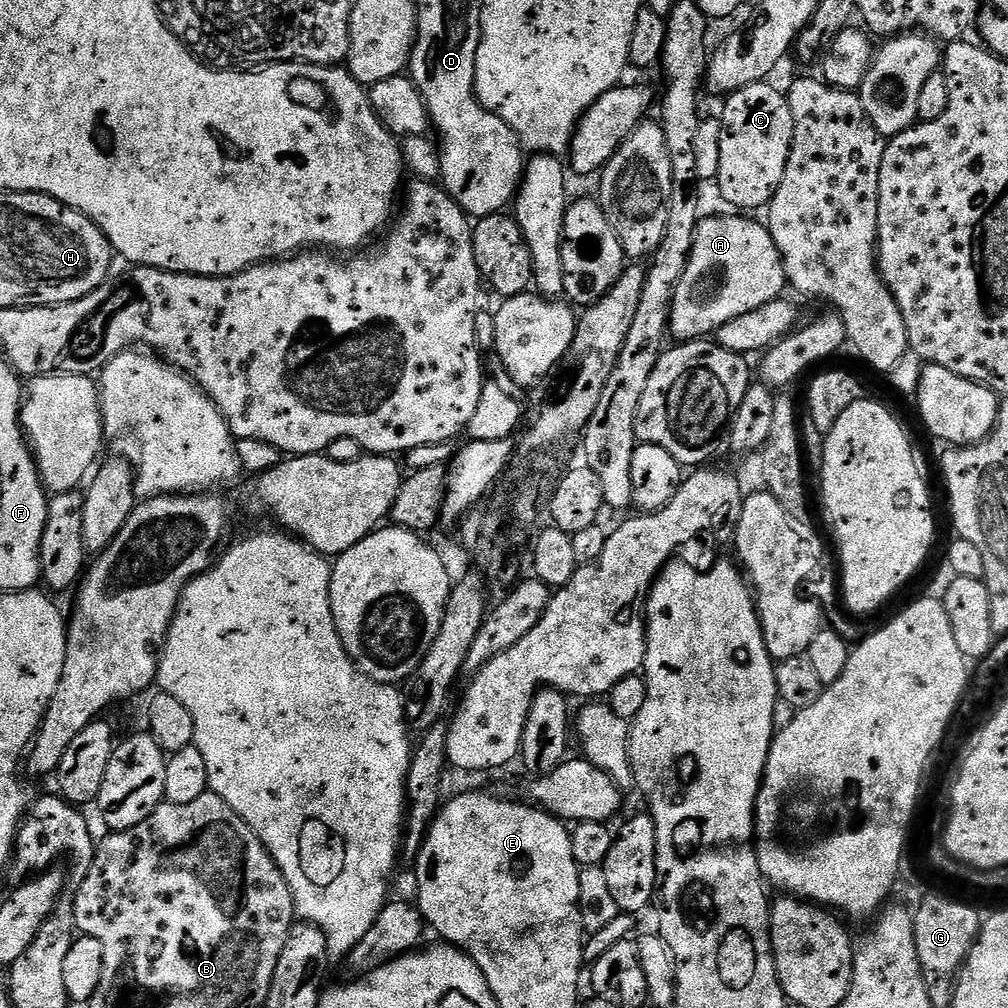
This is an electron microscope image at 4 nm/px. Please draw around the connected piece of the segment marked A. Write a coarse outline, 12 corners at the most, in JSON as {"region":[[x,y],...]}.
{"region":[[705,215],[672,295],[677,341],[785,295],[784,262],[747,215]]}

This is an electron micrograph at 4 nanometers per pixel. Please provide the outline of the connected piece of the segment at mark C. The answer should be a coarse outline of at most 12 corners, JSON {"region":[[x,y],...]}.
{"region":[[772,82],[731,93],[718,116],[715,183],[763,209],[786,174],[788,97]]}

